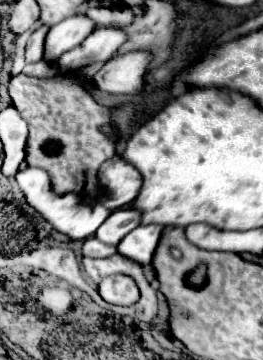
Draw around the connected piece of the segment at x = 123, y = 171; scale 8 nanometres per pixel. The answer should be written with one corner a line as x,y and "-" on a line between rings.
120,156
106,160
98,170
98,188
102,190
98,202
108,210
130,206
142,186
140,172
124,162

